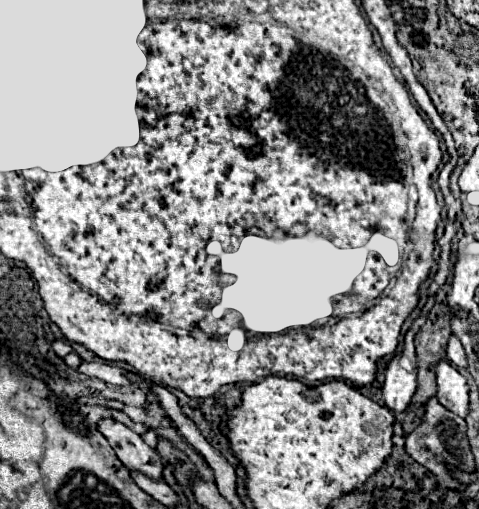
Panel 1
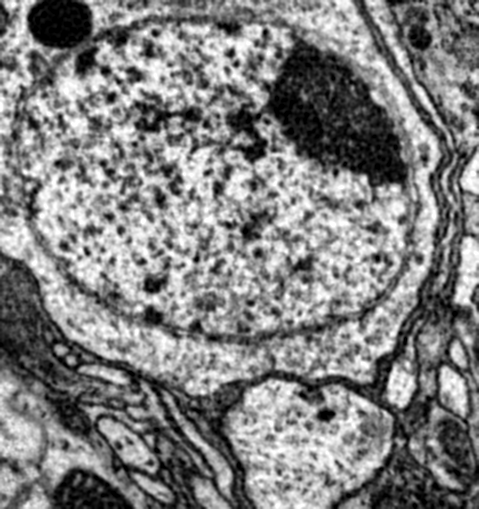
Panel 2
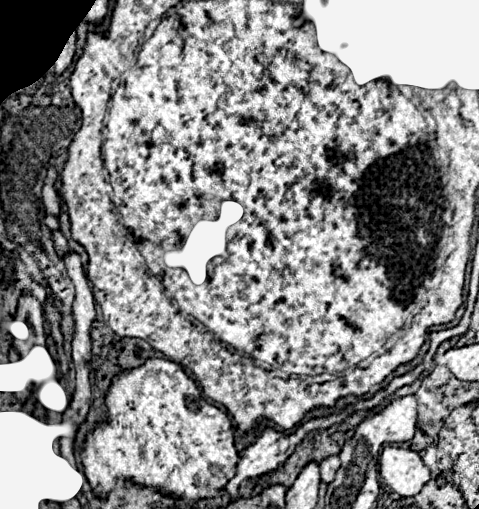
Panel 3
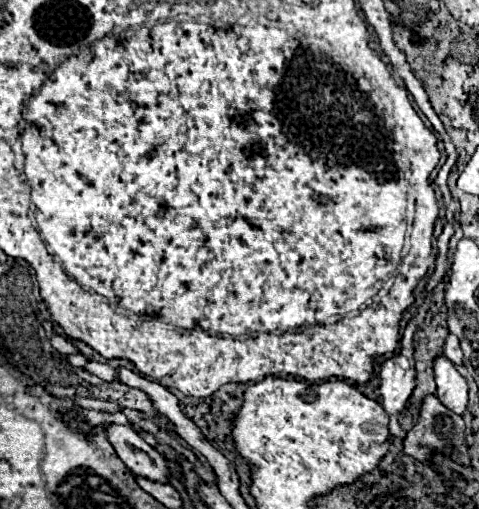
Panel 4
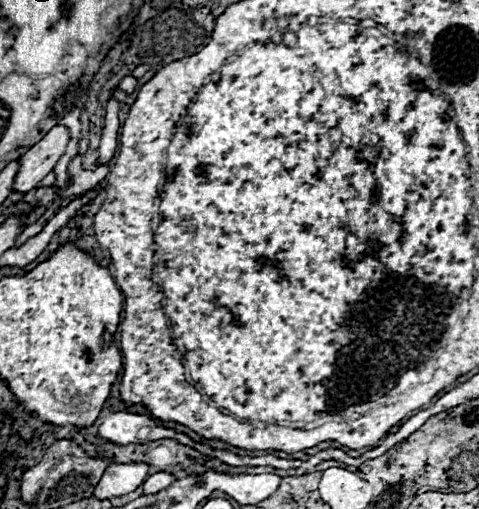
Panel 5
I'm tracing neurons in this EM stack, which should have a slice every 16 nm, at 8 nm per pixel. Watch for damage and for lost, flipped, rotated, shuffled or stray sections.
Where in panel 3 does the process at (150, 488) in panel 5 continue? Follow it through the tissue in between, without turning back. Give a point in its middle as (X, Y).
(327, 466)

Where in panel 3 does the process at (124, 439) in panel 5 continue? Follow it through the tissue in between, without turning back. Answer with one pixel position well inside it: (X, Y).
(261, 456)

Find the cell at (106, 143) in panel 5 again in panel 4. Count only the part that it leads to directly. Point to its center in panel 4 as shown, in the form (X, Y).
(103, 371)

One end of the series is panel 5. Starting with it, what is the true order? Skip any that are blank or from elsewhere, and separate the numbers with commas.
5, 2, 1, 4, 3

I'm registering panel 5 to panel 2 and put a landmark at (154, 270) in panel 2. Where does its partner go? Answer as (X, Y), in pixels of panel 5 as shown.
(217, 171)

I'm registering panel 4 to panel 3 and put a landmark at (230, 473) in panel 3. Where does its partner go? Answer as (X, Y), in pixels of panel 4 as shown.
(383, 420)

